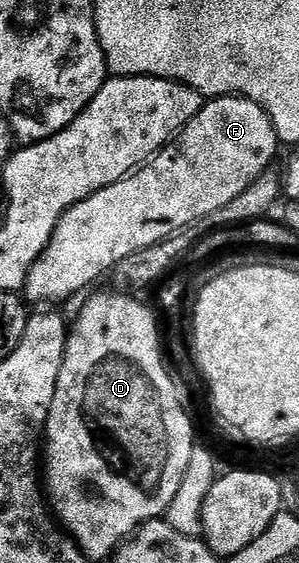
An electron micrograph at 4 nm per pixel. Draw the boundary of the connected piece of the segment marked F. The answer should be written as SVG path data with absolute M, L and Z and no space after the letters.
M214 97L206 100L184 129L154 157L150 157L136 173L119 183L103 187L95 195L75 203L59 219L45 250L35 259L27 275L23 297L33 307L53 307L56 301L65 301L76 293L84 294L89 284L105 272L116 270L127 255L135 255L143 247L157 245L180 229L195 224L199 219L227 207L231 199L243 195L260 173L266 172L277 153L279 142L273 120L246 97Z

